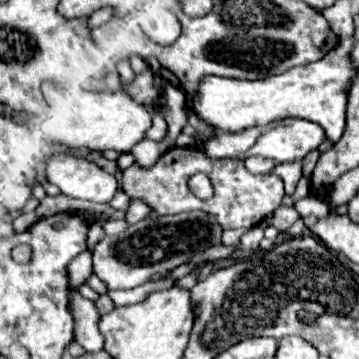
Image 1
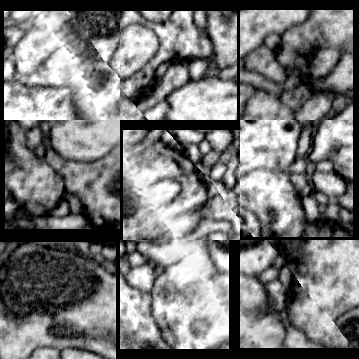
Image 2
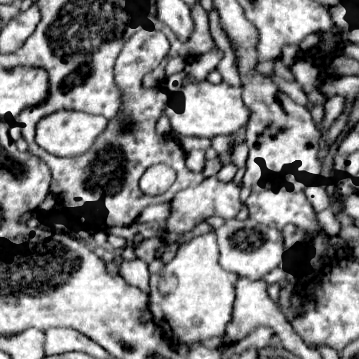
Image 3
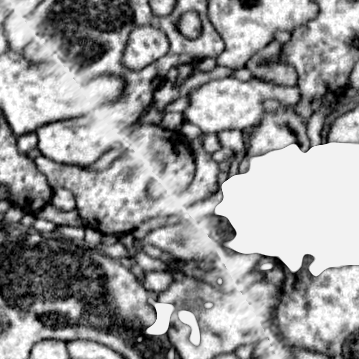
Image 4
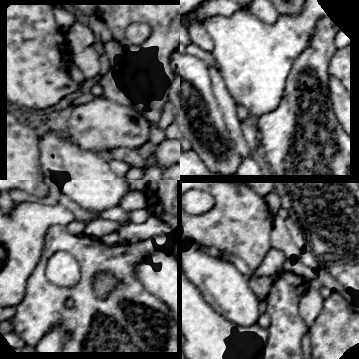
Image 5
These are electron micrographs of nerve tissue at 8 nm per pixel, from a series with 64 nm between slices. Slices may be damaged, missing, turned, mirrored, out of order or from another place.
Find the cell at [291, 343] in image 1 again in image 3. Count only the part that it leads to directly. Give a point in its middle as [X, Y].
[26, 350]

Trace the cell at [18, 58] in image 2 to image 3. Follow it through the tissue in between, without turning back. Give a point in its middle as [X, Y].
[13, 37]

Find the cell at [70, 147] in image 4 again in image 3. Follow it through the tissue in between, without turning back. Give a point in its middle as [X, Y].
[67, 133]

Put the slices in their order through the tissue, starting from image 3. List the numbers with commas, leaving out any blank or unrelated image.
3, 2, 4, 5, 1

